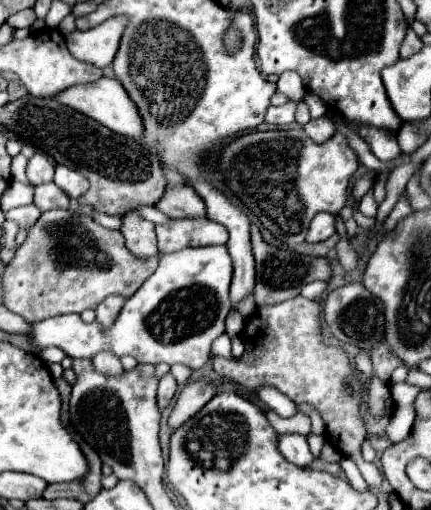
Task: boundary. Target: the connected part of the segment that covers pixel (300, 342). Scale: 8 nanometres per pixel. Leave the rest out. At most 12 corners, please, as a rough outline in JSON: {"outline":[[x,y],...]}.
{"outline":[[320,304],[258,308],[234,362],[214,370],[250,390],[312,404],[328,440],[364,462],[362,384],[344,350],[320,342]]}

